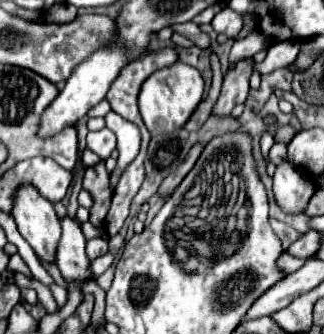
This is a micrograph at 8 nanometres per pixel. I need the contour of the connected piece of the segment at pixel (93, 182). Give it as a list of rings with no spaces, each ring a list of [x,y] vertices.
[[[99,161],[97,165],[91,165],[85,169],[83,189],[87,189],[95,199],[89,221],[99,227],[99,225],[103,225],[103,219],[109,211],[109,203],[111,203],[111,195],[113,195],[113,191],[109,189],[109,173],[105,171],[105,161]]]

